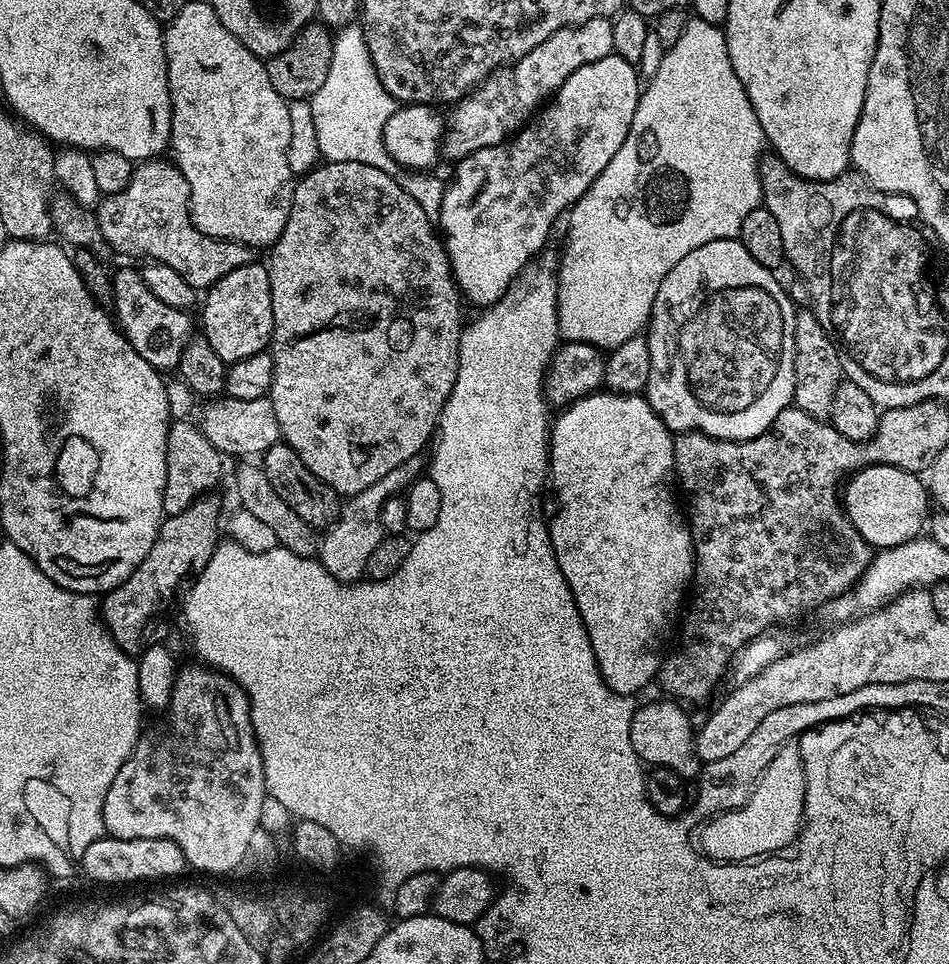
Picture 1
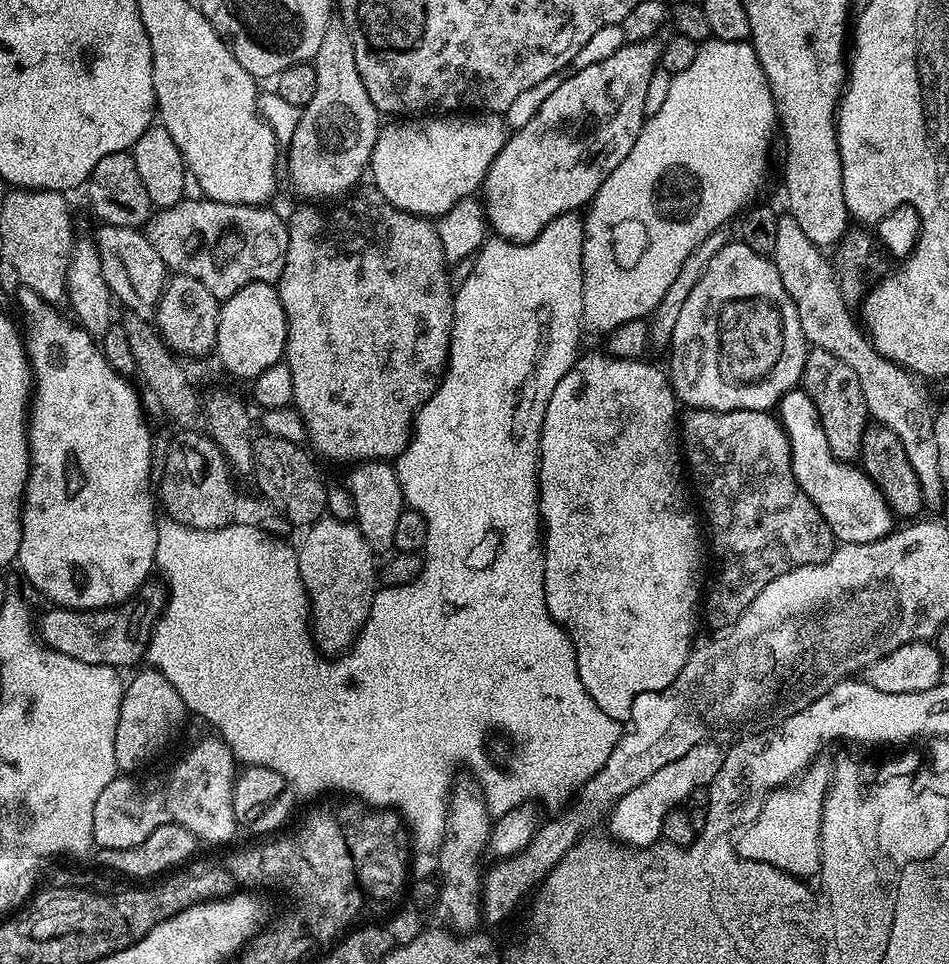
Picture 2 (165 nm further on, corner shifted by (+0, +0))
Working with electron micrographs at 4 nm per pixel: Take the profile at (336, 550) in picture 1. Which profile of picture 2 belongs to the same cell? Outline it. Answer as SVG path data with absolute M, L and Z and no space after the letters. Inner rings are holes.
M325 515L323 518L316 521L315 524L311 525L307 529L308 532L304 536L304 541L298 544L296 548L296 557L298 558L298 570L300 571L300 577L304 583L304 589L308 595L308 603L310 605L310 631L312 633L312 639L314 641L315 647L319 649L321 653L324 654L343 654L351 648L352 643L356 640L357 634L360 632L360 627L366 622L366 618L370 614L372 609L372 603L376 597L378 591L378 560L374 555L372 547L366 542L366 538L360 529L356 527L355 523L346 520L336 520L334 517Z

